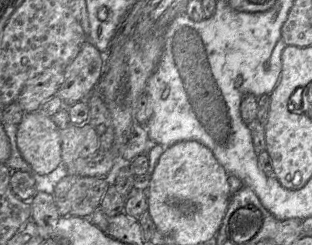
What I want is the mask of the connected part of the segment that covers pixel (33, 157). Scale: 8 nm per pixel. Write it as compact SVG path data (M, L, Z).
M41 111L25 113L21 122L17 125L16 141L21 155L37 174L49 174L62 162L60 130L52 116L48 116Z

